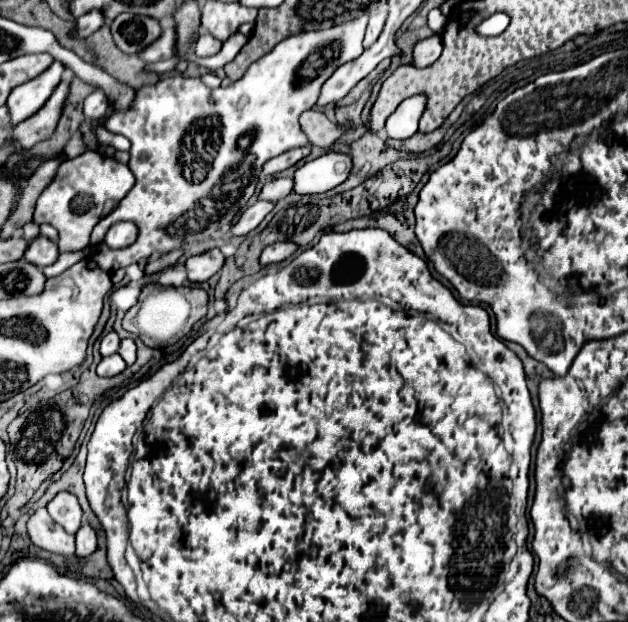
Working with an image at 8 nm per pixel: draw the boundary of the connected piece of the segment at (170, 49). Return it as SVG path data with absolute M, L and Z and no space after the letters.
M168 28L160 34L158 40L154 40L152 44L148 44L144 50L138 52L138 58L142 58L144 62L158 62L158 60L166 60L174 56L174 44L176 44L176 30Z

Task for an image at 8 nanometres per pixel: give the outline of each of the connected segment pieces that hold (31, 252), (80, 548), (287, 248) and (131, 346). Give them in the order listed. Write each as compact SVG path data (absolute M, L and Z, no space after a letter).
M42 234L36 236L36 238L28 244L28 248L26 248L26 252L24 252L24 260L32 262L32 264L36 264L36 266L40 266L40 268L56 262L56 258L58 258L56 242L48 240L48 238L42 236Z
M84 522L82 528L76 532L76 556L84 558L90 556L94 550L96 550L96 532L88 522Z
M274 242L274 244L270 244L268 248L264 248L264 252L262 252L262 256L260 256L260 264L266 266L266 264L284 262L284 260L290 258L296 250L298 250L298 244L292 244L292 242Z
M132 338L122 340L122 342L120 342L120 348L118 348L118 354L124 358L124 362L126 362L128 366L134 364L134 360L136 360L136 344L134 344L134 340L132 340Z

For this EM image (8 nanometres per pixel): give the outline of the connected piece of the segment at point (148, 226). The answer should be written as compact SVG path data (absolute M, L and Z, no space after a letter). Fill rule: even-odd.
M364 14L352 22L344 22L328 30L294 34L282 40L280 44L276 44L260 60L256 60L238 82L214 88L214 92L208 86L204 86L200 78L188 78L178 74L178 76L164 78L154 86L140 88L130 110L126 112L112 110L106 120L106 128L110 132L124 134L130 140L128 168L136 176L136 184L126 194L126 198L118 202L118 208L96 224L90 240L92 240L92 246L100 244L104 240L106 230L116 220L132 220L138 226L138 238L134 244L122 249L111 249L106 244L100 244L94 252L91 252L96 264L100 268L106 268L108 272L114 272L118 268L126 268L134 262L140 262L142 258L150 258L152 254L166 254L170 250L182 248L186 242L186 236L188 236L188 242L206 238L214 228L214 222L208 222L212 216L218 216L216 228L222 224L230 224L234 220L234 214L238 214L240 208L244 208L248 198L254 194L256 180L262 166L270 158L286 150L308 144L308 138L304 136L298 118L304 110L316 104L320 88L332 76L332 72L344 62L354 60L362 54L366 20L368 16ZM246 134L252 134L252 140L250 144L242 146L242 138Z

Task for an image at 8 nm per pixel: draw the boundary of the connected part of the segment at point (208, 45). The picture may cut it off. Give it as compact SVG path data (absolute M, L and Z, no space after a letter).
M200 34L198 42L196 42L196 56L198 58L206 58L206 56L214 56L216 52L220 52L222 42L216 40L210 34Z

